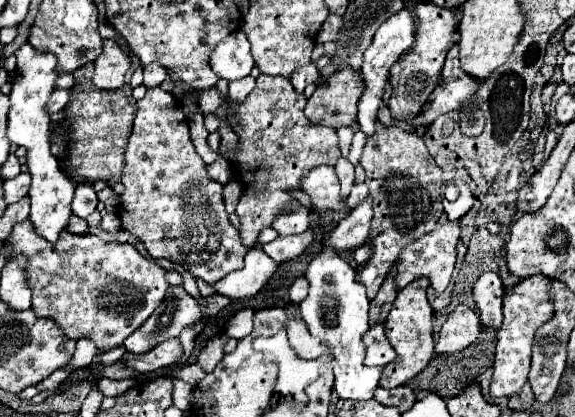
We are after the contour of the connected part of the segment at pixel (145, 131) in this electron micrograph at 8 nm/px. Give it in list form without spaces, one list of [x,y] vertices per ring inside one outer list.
[[[154,87],[146,91],[146,97],[142,97],[136,107],[138,113],[134,119],[134,129],[126,147],[126,167],[120,177],[120,183],[124,185],[118,207],[120,229],[138,237],[152,259],[170,259],[206,283],[216,283],[228,273],[242,269],[248,249],[244,249],[240,233],[228,219],[222,197],[222,183],[208,177],[206,163],[194,151],[188,133],[188,119],[182,113],[180,103],[172,93]]]

